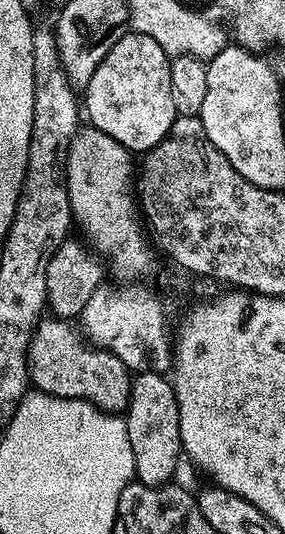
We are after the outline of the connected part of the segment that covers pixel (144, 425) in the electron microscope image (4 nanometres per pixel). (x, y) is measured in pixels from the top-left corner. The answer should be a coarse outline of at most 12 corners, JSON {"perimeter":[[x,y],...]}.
{"perimeter":[[140,372],[124,423],[135,481],[166,486],[182,462],[178,400]]}

